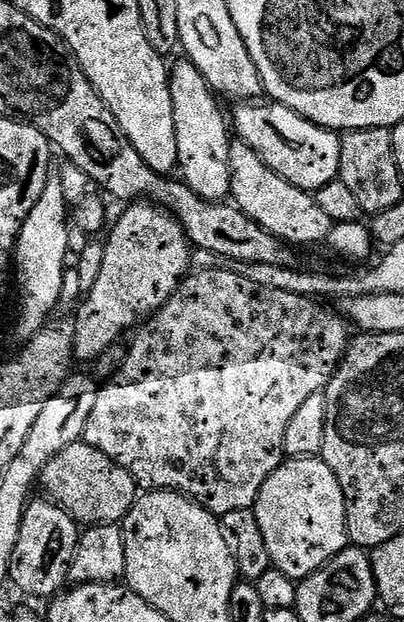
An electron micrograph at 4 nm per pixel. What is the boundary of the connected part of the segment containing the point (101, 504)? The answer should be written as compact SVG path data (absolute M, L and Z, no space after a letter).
M87 441L70 444L40 473L39 485L57 506L63 506L80 524L107 526L123 523L124 517L138 497L138 483L130 471L98 452Z

